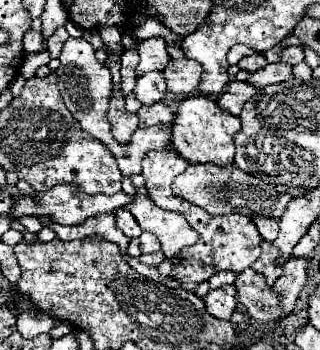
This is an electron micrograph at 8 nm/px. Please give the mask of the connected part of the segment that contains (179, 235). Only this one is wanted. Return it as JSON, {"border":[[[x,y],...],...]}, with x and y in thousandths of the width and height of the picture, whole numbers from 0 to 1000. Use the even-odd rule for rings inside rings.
{"border":[[[444,497],[413,503],[409,517],[425,537],[425,563],[388,597],[394,603],[406,597],[406,609],[419,614],[419,626],[431,631],[431,643],[450,660],[463,660],[500,683],[506,723],[525,740],[538,729],[550,729],[550,717],[613,694],[619,671],[600,666],[600,649],[588,643],[575,614],[513,603],[475,580],[475,569],[456,551],[453,514]]]}

